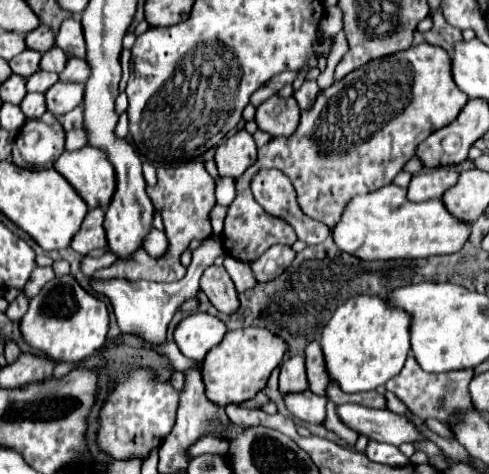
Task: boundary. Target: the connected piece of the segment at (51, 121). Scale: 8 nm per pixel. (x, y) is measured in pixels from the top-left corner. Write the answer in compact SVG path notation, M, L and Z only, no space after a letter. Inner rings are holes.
M42 114L38 120L28 120L14 140L14 162L26 168L52 168L54 160L64 152L64 128L50 114ZM36 132L38 140L28 144L24 138Z

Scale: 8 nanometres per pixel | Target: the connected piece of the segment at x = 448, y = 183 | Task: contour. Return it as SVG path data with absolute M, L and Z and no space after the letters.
M434 168L412 176L408 186L408 200L424 202L430 198L442 198L442 194L458 182L458 172L454 168Z

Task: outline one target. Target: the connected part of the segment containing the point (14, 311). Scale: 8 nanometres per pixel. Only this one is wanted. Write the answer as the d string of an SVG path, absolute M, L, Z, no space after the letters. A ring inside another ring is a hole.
M20 292L20 294L16 296L16 300L10 302L10 306L8 306L8 310L6 310L8 318L10 318L10 320L20 320L20 318L26 314L28 304L30 304L30 298L28 298L24 292Z

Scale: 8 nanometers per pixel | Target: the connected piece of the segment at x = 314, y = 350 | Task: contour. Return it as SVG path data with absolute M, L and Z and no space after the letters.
M310 342L306 346L306 372L308 372L308 388L314 394L324 396L326 388L330 384L330 374L326 370L326 362L324 362L324 352L320 348L318 342Z

